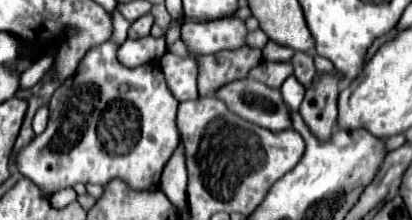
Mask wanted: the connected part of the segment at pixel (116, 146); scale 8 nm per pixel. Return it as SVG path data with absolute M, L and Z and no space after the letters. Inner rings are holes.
M240 19L186 23L182 27L182 41L188 47L190 57L180 59L174 53L166 53L160 59L162 69L158 63L146 63L134 69L124 67L116 59L118 47L112 41L90 49L78 67L80 71L66 79L52 95L48 105L48 127L18 151L16 169L32 179L46 195L52 195L62 187L72 187L74 183L90 181L104 185L114 177L124 179L138 191L159 189L162 169L178 145L178 101L198 99L198 65L194 55L238 49L244 45L246 33L244 21ZM70 117L74 117L74 123L70 123Z

